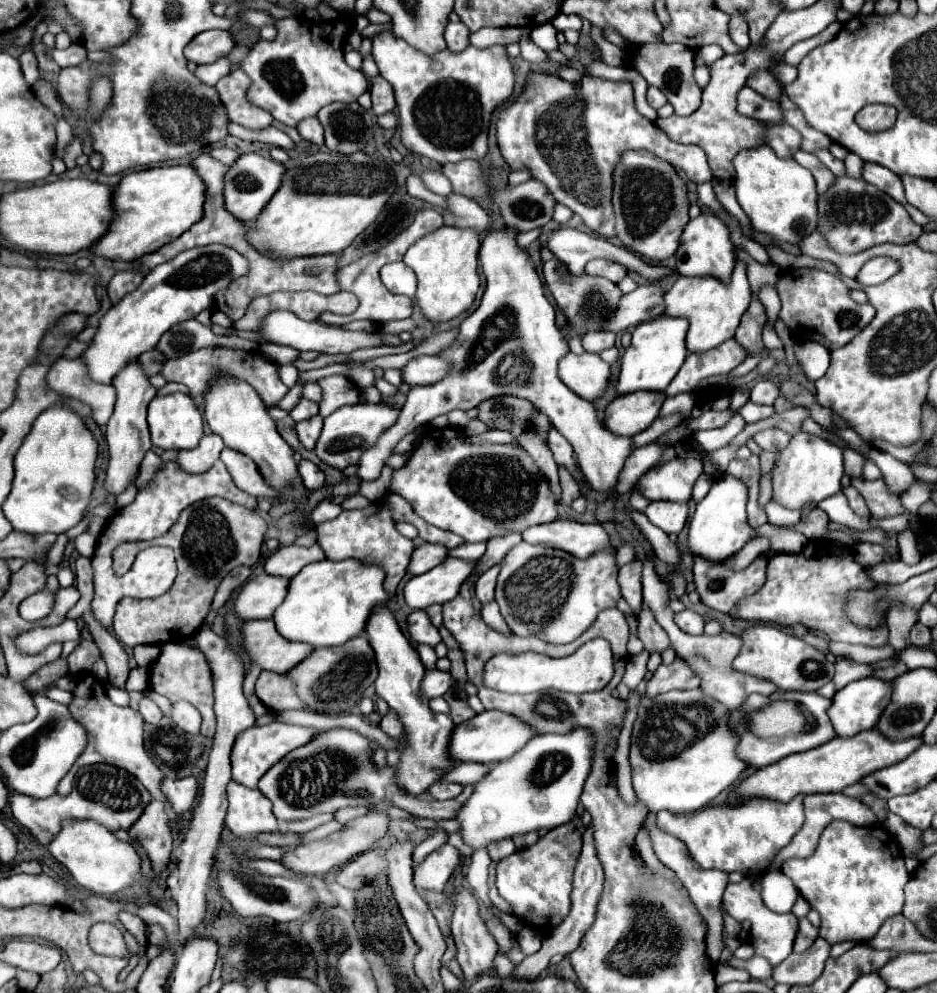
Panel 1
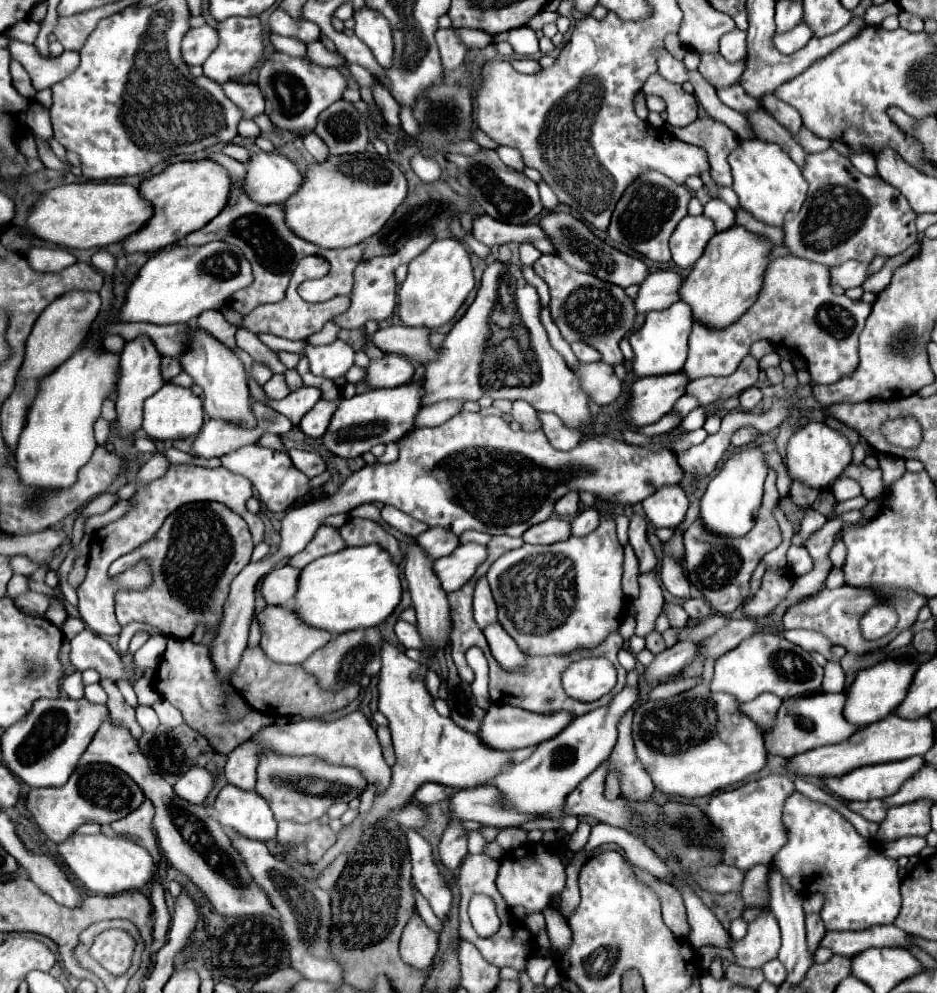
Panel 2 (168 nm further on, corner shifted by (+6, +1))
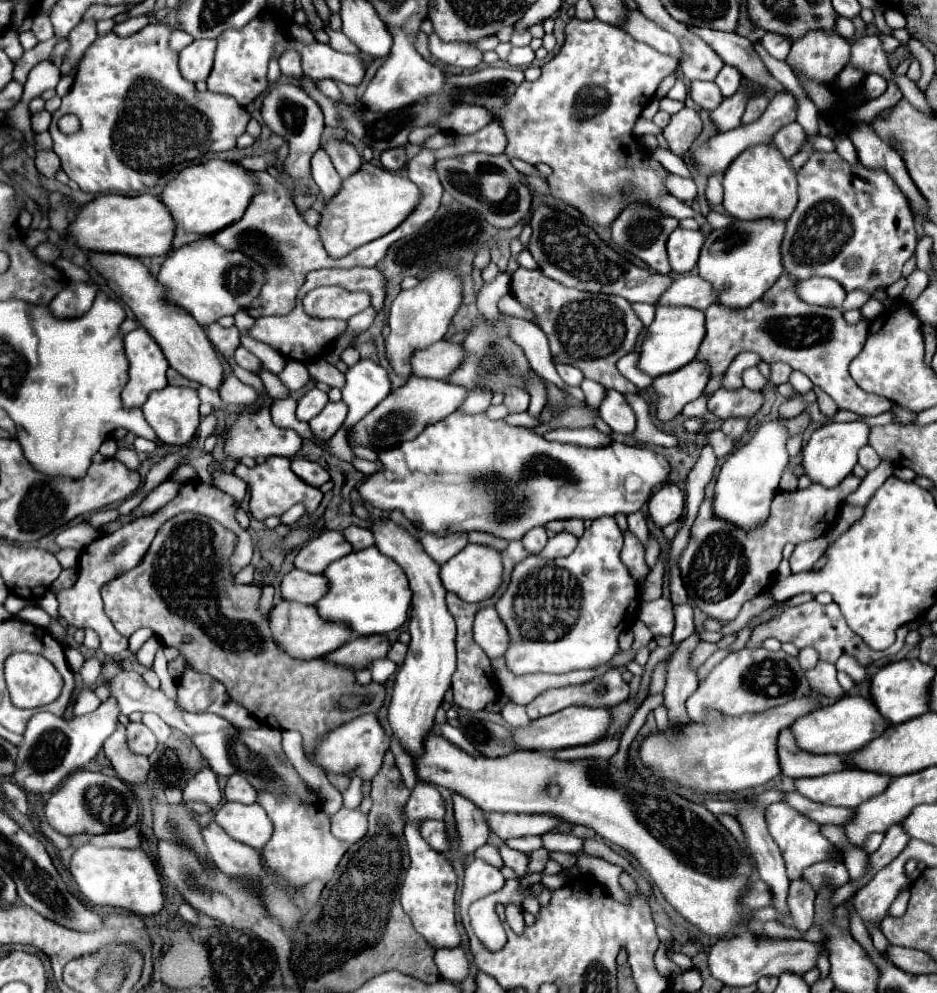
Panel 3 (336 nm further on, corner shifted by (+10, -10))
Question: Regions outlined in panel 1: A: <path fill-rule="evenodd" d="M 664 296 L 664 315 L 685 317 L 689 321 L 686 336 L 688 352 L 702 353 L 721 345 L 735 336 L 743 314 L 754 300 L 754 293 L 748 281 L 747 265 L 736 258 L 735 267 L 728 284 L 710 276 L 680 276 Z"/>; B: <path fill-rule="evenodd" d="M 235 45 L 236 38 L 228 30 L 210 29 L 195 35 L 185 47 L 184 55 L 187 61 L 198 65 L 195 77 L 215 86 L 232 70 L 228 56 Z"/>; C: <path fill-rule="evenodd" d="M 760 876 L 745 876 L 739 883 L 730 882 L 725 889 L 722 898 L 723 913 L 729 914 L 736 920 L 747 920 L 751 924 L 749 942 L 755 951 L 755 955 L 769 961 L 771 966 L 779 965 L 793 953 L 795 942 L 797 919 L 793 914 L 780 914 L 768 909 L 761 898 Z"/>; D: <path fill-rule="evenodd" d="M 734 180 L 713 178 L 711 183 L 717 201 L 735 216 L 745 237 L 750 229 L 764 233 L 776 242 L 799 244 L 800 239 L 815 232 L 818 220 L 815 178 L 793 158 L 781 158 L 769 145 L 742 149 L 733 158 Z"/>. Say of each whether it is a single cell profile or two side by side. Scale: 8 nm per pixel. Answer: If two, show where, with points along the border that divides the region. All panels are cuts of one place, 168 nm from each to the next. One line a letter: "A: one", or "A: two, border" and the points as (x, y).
A: one
B: two, border (227, 56), (220, 56), (210, 63), (198, 65)
C: one
D: two, border (734, 180), (736, 200), (752, 227)

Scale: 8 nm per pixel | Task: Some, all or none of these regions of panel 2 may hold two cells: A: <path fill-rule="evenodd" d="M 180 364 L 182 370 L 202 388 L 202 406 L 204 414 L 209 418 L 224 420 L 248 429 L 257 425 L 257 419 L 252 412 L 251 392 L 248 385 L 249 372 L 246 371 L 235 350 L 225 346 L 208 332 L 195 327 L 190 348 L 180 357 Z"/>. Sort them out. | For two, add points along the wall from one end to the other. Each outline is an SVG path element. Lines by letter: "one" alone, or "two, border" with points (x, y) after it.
A: one

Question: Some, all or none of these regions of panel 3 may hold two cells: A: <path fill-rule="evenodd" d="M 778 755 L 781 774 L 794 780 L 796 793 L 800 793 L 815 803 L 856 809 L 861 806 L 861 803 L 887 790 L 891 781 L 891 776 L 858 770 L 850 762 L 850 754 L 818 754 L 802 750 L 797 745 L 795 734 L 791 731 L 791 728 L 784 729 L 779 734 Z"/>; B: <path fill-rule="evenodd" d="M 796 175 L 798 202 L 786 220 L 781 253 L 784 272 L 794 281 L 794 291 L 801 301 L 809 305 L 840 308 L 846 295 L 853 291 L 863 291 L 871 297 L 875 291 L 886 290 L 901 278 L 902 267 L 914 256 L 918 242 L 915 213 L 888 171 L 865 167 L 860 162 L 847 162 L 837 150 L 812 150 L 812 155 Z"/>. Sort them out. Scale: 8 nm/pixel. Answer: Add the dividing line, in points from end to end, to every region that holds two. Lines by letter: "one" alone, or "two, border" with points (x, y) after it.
A: two, border (856, 768), (824, 774), (793, 779)
B: two, border (794, 282), (812, 276), (827, 276), (837, 282), (848, 293)

